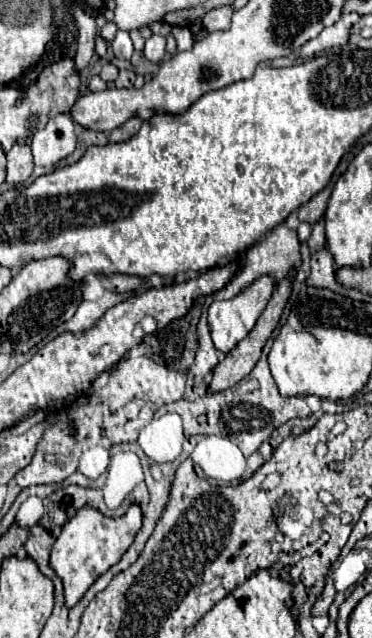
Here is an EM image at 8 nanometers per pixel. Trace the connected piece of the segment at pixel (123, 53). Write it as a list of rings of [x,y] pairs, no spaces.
[[[117,31],[115,39],[111,41],[111,47],[113,47],[113,53],[117,59],[131,59],[133,55],[133,43],[131,43],[131,37],[127,31]]]

